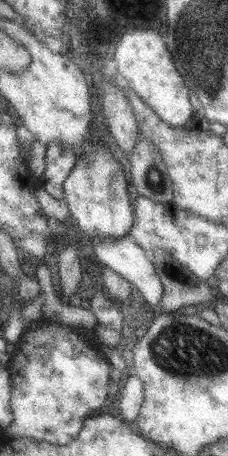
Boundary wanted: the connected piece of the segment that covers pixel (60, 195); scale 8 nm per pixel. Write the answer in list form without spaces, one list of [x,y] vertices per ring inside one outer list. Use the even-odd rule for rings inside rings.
[[[51,143],[46,153],[47,169],[44,173],[44,189],[55,198],[55,200],[64,201],[65,183],[70,176],[78,157],[75,157],[74,151],[65,149],[61,143]]]

